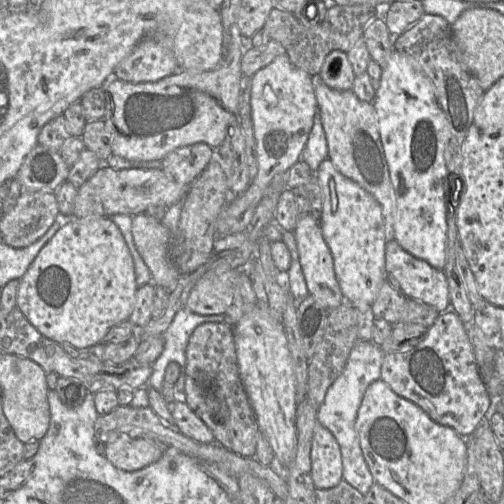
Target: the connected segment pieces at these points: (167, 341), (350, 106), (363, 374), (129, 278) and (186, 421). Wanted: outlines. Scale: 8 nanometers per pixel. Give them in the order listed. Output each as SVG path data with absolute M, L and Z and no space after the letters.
M186 307L176 313L169 327L162 334L164 349L151 365L152 374L148 381L149 386L156 386L159 375L161 376L172 362L179 364L180 372L184 371L186 347L190 336L197 326L207 322L224 323L224 315L198 315Z
M318 74L312 77L318 113L327 140L328 159L343 176L357 183L379 203L388 241L395 220L395 194L373 103L361 101L352 90L339 91L328 87Z
M358 340L349 354L342 373L329 387L323 403L317 410L318 423L327 428L339 444L343 464L343 479L363 496L375 484L375 480L363 457L355 423L367 388L374 381L381 379L383 357L384 353L380 347L372 341Z
M64 217L64 225L40 250L19 280L17 308L44 337L88 350L102 342L108 331L129 319L137 292L135 266L118 226L109 217Z
M175 400L169 403L169 409L180 433L199 443L215 443L211 430L185 402Z

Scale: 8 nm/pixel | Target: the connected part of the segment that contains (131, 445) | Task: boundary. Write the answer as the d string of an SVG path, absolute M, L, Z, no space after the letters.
M121 434L105 444L105 458L116 468L134 472L158 461L163 451L152 441Z

